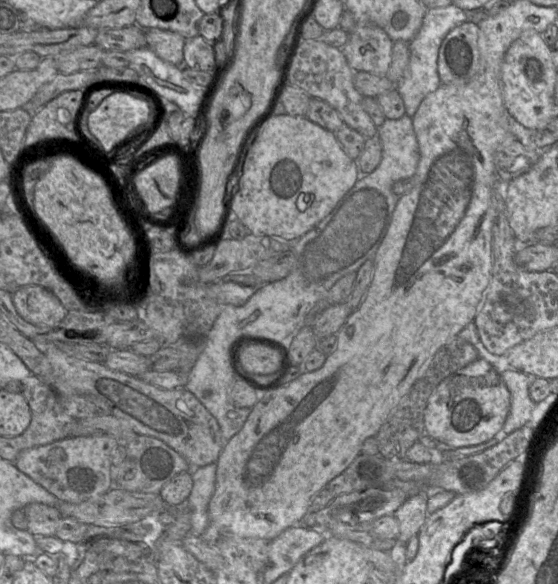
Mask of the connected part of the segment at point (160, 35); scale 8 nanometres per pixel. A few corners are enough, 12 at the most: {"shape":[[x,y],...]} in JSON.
{"shape":[[145,30],[146,44],[162,60],[183,66],[185,38]]}

